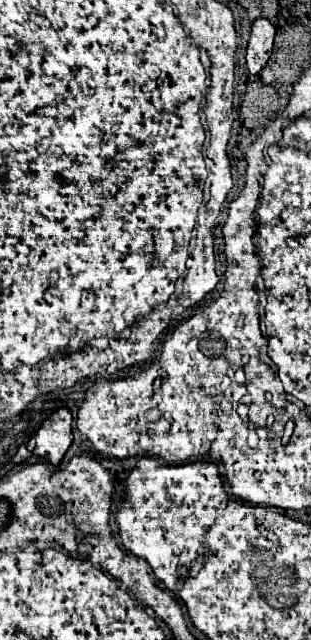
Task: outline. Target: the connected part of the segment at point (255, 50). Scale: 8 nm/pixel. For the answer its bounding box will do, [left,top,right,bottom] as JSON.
[246,18,276,74]

